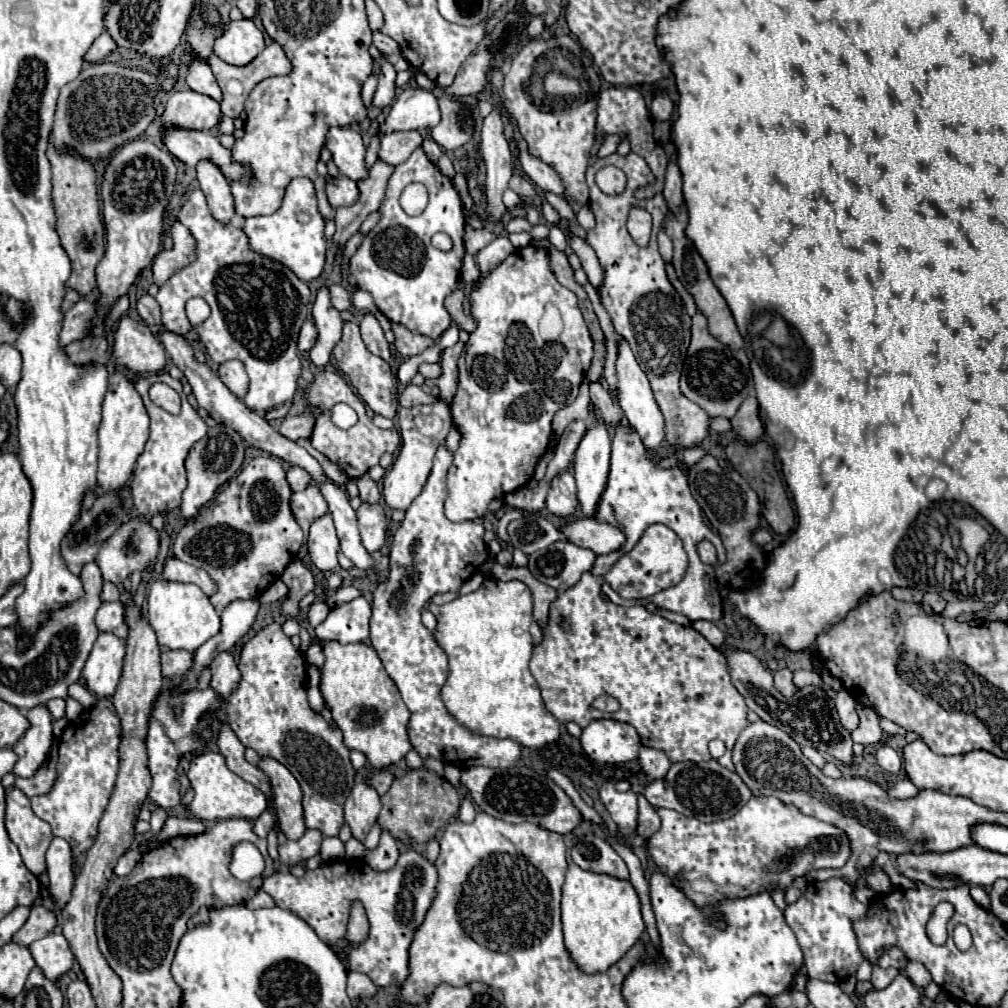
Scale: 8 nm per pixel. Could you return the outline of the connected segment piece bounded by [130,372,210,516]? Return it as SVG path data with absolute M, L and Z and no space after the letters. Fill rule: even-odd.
M168 372L162 374L148 374L148 376L136 376L132 378L134 388L138 390L138 394L144 400L144 406L148 410L150 416L150 438L146 442L146 448L142 452L142 456L136 462L136 470L132 476L132 484L130 484L130 492L132 492L132 500L134 506L138 508L140 514L148 516L154 514L158 510L174 510L180 506L182 502L182 492L186 488L186 468L184 468L184 460L190 452L190 448L202 440L202 436L206 436L206 432L210 430L208 424L202 420L202 416L196 412L196 408L192 408L192 404L188 402L180 380L172 378ZM154 382L164 382L170 388L174 388L180 398L182 398L182 412L178 416L168 414L166 410L158 408L156 404L152 404L152 400L148 398L148 388Z

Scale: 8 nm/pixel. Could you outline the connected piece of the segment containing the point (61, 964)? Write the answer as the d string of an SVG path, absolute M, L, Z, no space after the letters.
M50 934L28 946L36 966L48 980L56 980L74 966L74 954L62 934Z

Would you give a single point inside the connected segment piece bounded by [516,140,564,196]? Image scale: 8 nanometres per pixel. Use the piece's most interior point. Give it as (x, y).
(541, 174)

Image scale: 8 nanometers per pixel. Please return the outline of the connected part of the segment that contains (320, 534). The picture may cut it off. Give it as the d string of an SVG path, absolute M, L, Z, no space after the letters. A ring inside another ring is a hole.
M326 514L312 522L310 534L308 534L308 554L312 564L322 572L332 572L338 566L338 536L334 530L332 516Z

